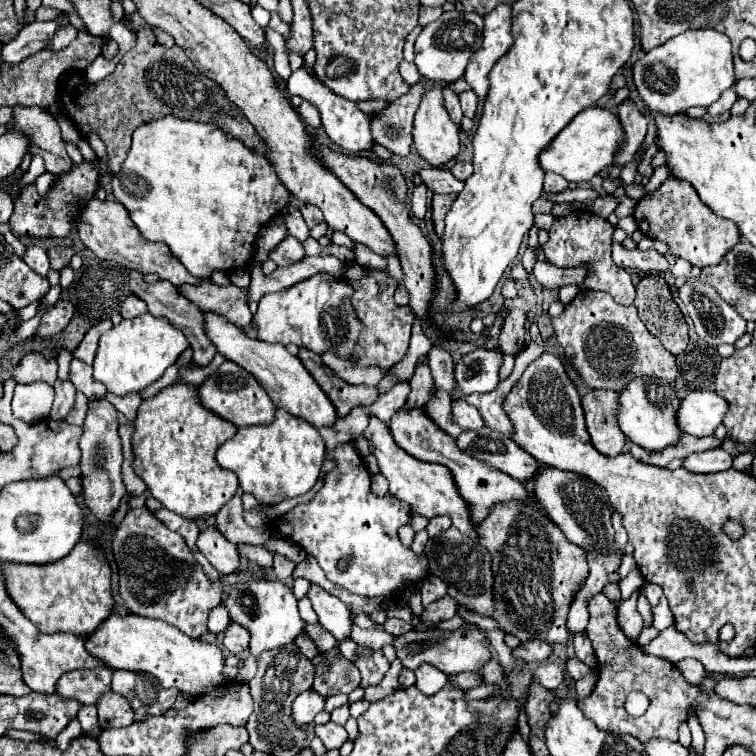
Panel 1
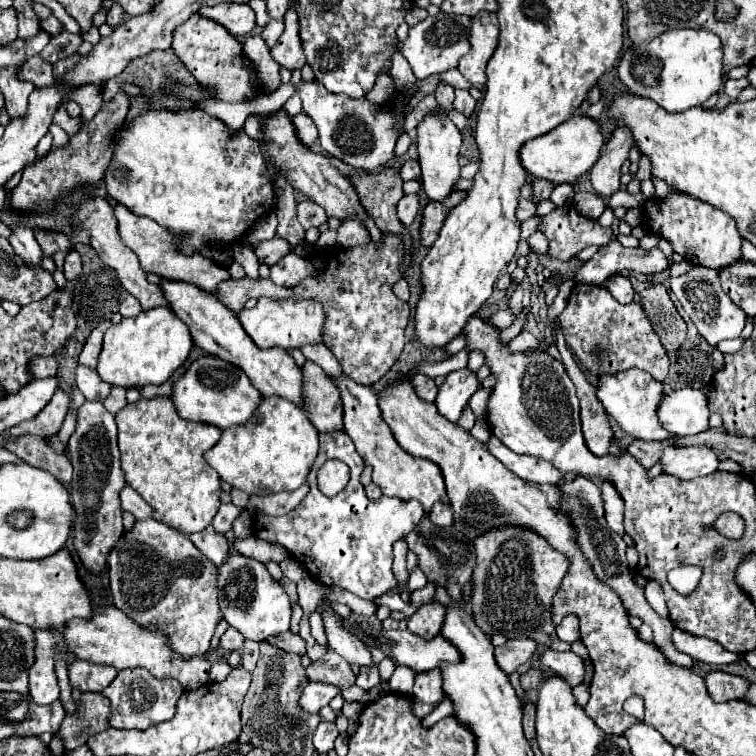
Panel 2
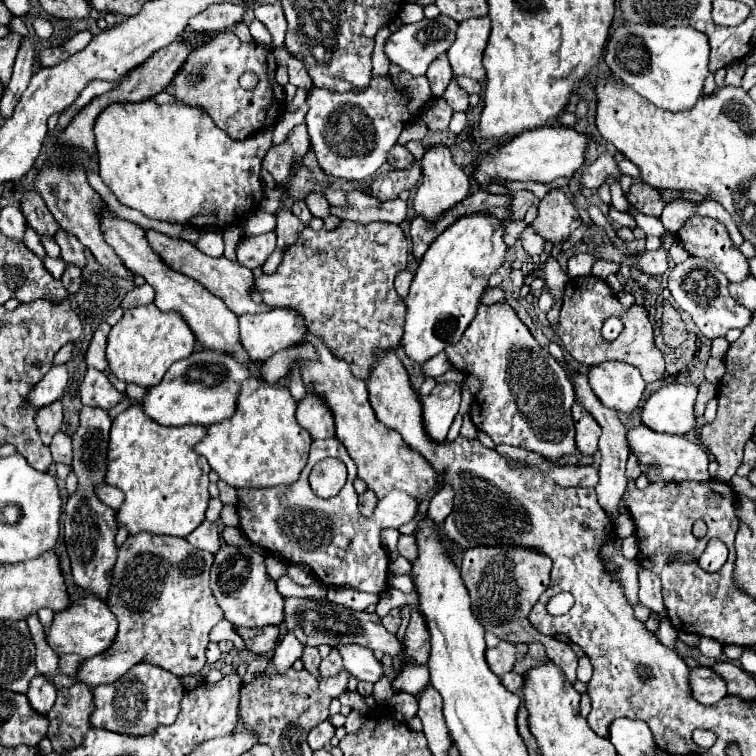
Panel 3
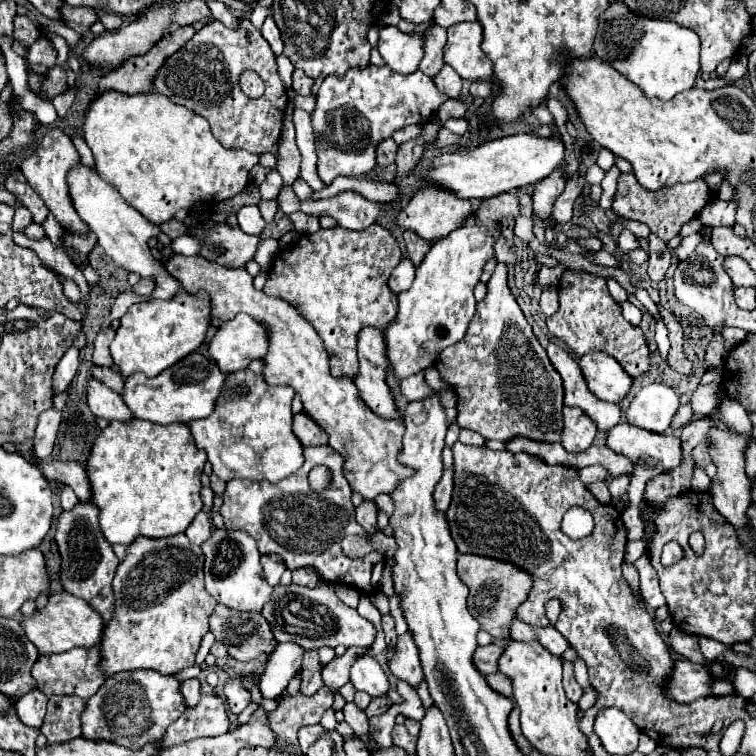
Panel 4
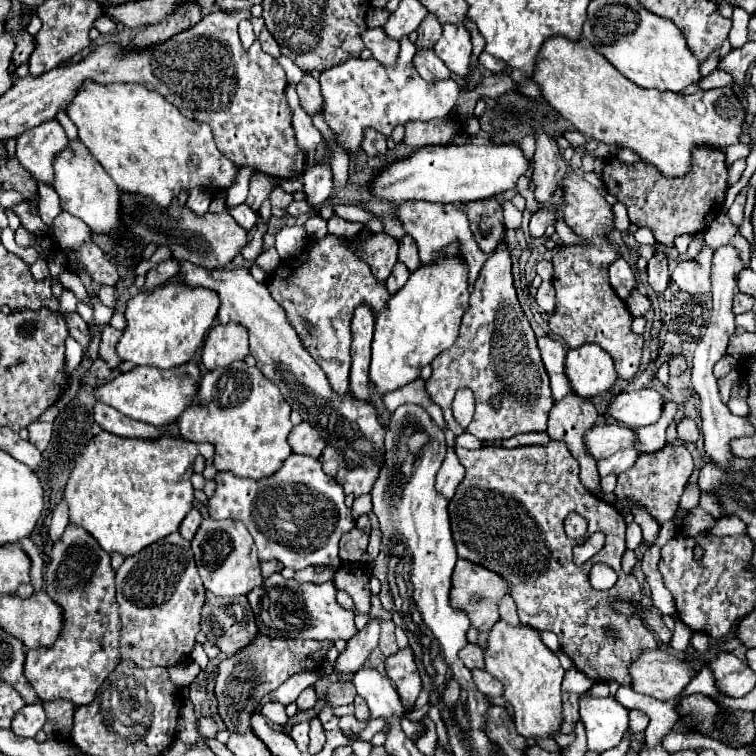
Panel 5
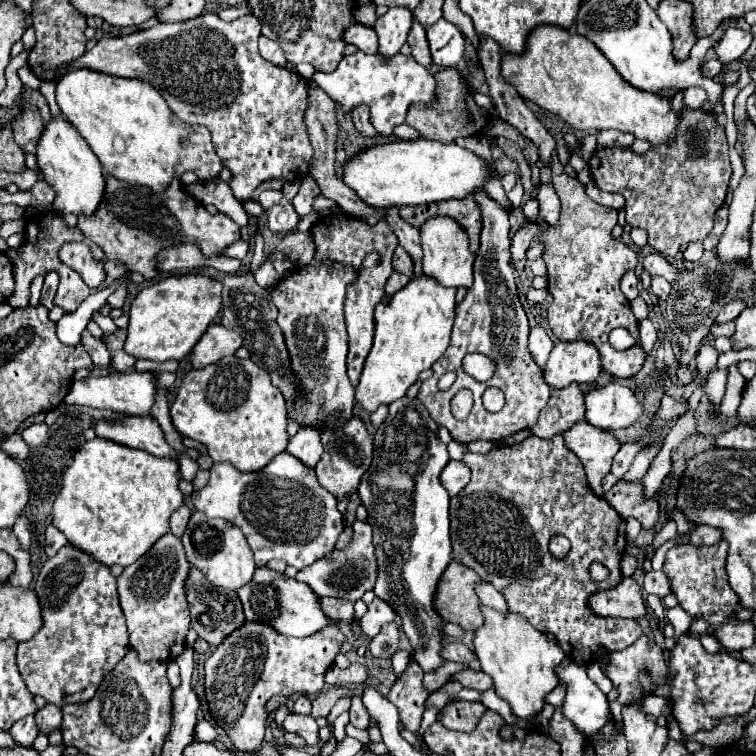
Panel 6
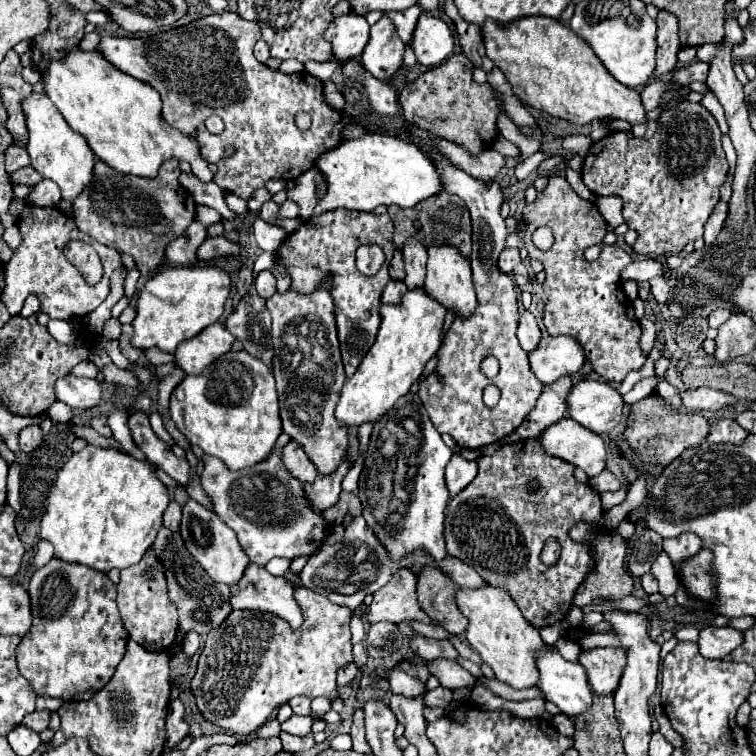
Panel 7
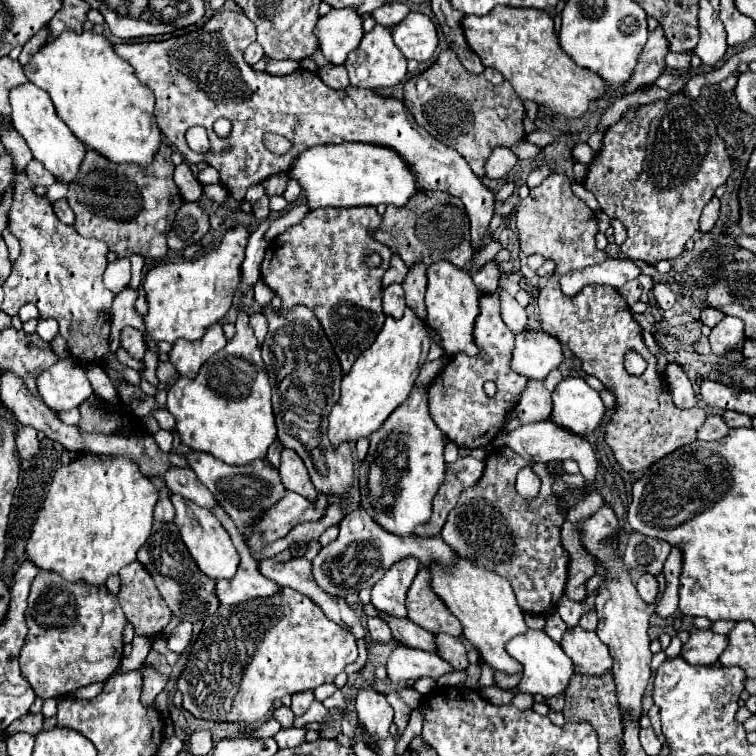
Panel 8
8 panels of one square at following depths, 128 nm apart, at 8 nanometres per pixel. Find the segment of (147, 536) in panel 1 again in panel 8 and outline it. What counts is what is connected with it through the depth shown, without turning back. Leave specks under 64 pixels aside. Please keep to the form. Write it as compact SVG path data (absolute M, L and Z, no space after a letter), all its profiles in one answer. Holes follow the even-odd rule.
M136 560L132 564L128 564L126 568L122 568L118 572L120 576L120 592L118 592L118 600L120 600L120 606L128 618L128 622L134 626L136 634L138 636L144 636L144 638L152 638L152 636L158 636L164 632L164 628L168 626L170 618L172 618L172 612L170 608L166 606L164 598L160 596L154 580L150 578L150 572Z

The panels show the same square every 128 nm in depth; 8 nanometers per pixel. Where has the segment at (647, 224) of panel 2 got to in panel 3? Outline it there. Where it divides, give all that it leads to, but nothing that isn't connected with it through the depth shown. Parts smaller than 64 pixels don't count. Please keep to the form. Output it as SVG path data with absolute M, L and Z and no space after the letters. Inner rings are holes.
M692 216L676 234L690 256L710 260L730 282L750 274L744 254L734 246L722 222L708 216Z

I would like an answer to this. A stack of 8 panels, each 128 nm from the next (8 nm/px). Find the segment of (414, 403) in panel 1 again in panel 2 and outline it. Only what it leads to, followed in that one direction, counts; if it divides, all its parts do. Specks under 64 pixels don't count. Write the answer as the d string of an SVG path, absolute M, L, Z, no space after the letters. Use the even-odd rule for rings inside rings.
M416 374L416 376L412 378L412 384L414 384L416 394L418 394L422 400L426 400L426 402L434 402L438 388L436 388L436 384L434 384L434 380L432 380L430 376Z

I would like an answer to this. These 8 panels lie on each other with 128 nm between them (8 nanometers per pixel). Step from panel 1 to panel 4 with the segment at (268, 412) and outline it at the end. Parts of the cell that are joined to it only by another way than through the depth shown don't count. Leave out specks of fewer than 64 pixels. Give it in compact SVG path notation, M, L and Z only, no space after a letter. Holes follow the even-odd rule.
M192 352L190 356L178 360L178 364L166 368L166 372L158 374L154 380L142 374L130 376L130 380L126 380L126 390L122 392L122 398L136 418L154 424L172 424L172 422L188 424L192 420L206 418L216 410L224 382L226 374L218 368L216 360L200 352Z

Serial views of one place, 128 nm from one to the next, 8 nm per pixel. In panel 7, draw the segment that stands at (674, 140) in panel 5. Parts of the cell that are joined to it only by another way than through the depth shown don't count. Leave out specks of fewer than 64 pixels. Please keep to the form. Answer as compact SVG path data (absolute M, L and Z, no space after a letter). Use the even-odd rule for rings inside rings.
M530 16L526 20L518 20L518 24L510 24L510 28L484 24L482 36L486 56L504 72L514 94L526 106L564 118L572 124L592 124L602 122L604 118L626 120L632 126L648 122L640 94L620 84L604 68L590 44L586 44L584 38L578 38L560 20Z

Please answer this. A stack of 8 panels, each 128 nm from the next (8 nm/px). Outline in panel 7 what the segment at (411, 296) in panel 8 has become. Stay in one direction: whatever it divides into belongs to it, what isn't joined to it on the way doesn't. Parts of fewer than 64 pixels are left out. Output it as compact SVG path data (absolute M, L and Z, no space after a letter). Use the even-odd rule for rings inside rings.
M410 238L406 240L406 244L402 246L402 254L404 254L404 264L406 264L406 286L408 288L416 288L416 286L424 286L424 278L426 278L426 248L422 246L420 240Z

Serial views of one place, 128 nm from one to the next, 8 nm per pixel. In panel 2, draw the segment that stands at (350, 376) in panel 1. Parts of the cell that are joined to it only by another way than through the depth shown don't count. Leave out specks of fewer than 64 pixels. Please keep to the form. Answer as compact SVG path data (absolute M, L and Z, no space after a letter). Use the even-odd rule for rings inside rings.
M324 344L306 346L306 348L302 348L302 352L304 352L304 356L306 356L308 360L312 360L312 362L316 362L320 368L324 368L324 372L326 372L330 378L340 378L340 376L344 374L342 366L338 364L334 352L332 352L328 346L324 346Z

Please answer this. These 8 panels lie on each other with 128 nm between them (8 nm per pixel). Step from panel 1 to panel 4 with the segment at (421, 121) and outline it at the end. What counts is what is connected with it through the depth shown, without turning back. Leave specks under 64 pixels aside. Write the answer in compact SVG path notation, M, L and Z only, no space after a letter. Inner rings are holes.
M426 186L426 188L418 190L414 194L414 198L408 202L408 206L400 212L398 224L404 230L418 232L426 240L438 240L444 234L450 234L452 230L462 226L464 220L470 216L470 212L472 212L472 200L460 198L454 192L450 192L446 188L440 188L440 186L436 186L436 188L434 186Z

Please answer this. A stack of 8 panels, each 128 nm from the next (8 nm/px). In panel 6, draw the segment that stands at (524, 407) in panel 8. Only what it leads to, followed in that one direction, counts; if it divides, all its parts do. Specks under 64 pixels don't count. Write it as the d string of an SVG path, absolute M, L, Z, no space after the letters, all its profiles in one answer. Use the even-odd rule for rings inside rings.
M570 384L570 388L556 390L552 388L552 396L548 406L542 410L538 424L532 428L534 436L552 438L556 434L568 432L574 424L586 420L584 408L584 392L578 384Z

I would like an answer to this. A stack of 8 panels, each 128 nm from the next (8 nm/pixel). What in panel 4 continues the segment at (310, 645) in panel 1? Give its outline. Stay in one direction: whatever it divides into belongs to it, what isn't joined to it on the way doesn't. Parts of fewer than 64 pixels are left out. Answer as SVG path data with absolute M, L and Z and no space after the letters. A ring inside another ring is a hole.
M218 606L210 620L210 632L228 648L228 654L240 662L256 660L274 648L274 634L264 616L238 614Z

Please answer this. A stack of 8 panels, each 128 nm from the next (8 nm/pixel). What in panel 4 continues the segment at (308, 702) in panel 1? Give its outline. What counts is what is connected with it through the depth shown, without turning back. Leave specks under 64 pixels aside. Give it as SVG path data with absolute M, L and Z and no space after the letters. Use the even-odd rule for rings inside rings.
M348 648L344 656L334 658L330 664L326 664L322 670L324 686L330 688L332 692L338 692L350 680L350 666L354 664L354 658L356 658L354 654L362 654L362 652L368 652L368 650L366 648Z

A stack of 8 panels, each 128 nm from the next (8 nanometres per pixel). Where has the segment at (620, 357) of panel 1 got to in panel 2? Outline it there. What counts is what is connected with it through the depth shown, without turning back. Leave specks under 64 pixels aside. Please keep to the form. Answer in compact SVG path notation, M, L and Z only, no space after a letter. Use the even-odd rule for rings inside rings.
M576 284L572 288L568 306L560 314L560 330L572 354L598 378L632 368L646 370L660 382L668 376L670 358L658 336L648 328L648 318L642 306L638 302L620 304L602 286Z

